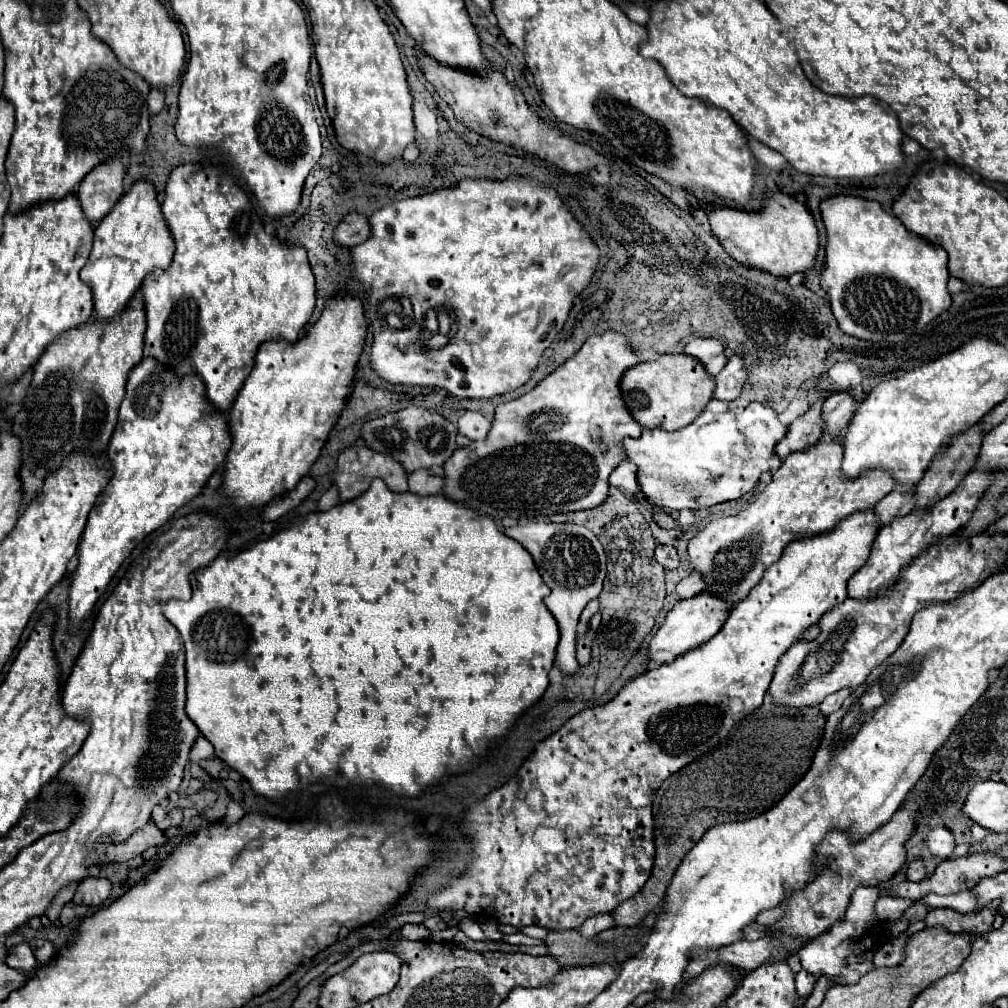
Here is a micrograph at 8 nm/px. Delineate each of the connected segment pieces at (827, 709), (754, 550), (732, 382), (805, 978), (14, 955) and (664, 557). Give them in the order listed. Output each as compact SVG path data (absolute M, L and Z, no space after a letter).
M841 689L841 693L833 693L829 695L821 705L819 705L819 711L823 717L829 717L833 711L837 711L841 707L841 703L845 701L845 697L849 697L851 689Z
M841 439L819 441L807 451L791 453L773 473L771 483L745 511L713 519L693 535L687 545L691 567L703 575L703 591L721 597L733 607L747 599L749 591L761 581L763 573L779 561L791 541L829 533L849 515L873 509L891 491L893 481L889 481L885 473L869 473L869 477L859 477L857 481L841 481Z
M731 357L727 361L727 365L723 367L721 373L717 373L715 377L715 391L713 391L713 399L723 399L723 401L733 401L739 397L741 387L745 383L745 369L743 369L743 361L741 357Z
M801 969L795 979L797 979L795 981L795 987L797 987L797 1005L801 1005L811 995L811 991L813 991L813 987L817 983L817 977L813 973Z
M21 943L17 947L13 947L7 955L7 965L17 969L17 971L23 971L27 975L33 975L35 969L37 969L37 959L29 947L29 943Z
M657 545L655 549L655 559L665 567L665 569L675 569L679 565L677 549L673 545Z

